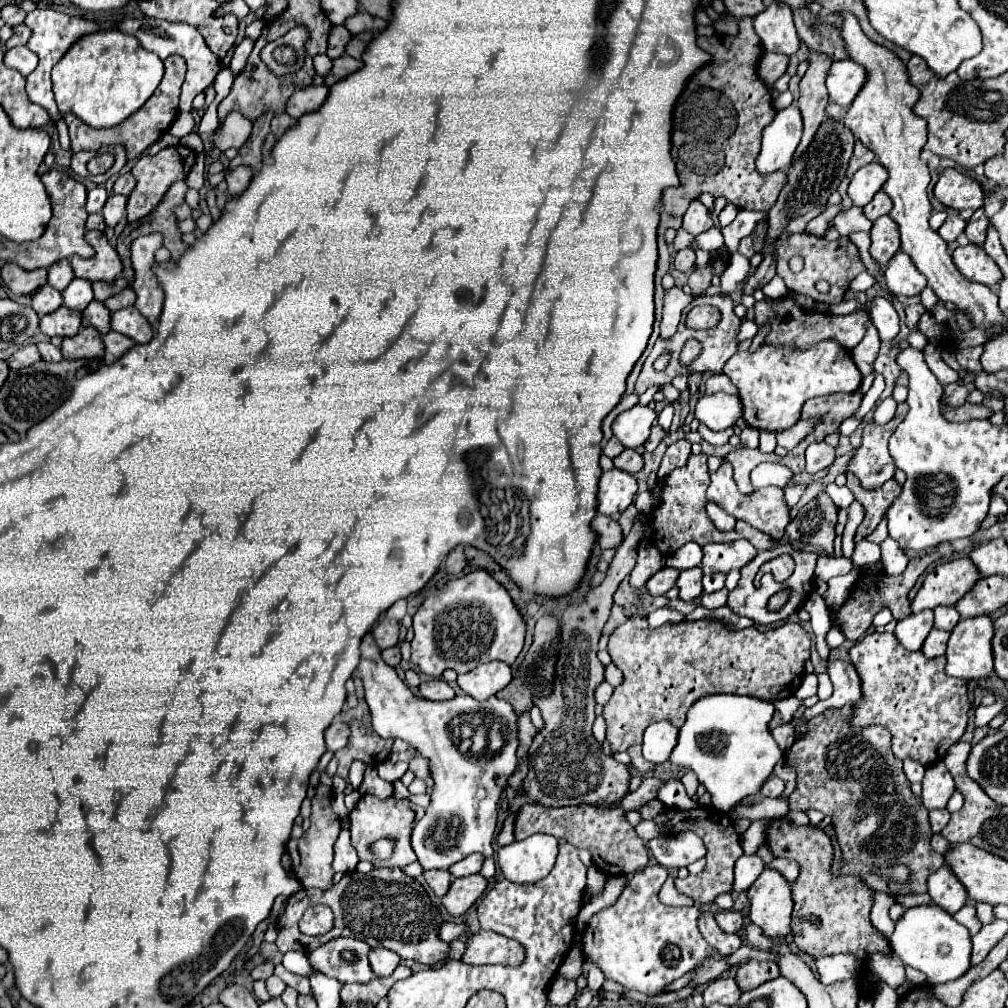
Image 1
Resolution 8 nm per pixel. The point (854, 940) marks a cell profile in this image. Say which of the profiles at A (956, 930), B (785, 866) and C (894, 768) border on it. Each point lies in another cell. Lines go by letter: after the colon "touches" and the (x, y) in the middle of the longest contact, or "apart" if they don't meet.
A: touches (889, 943)
B: touches (794, 861)
C: touches (848, 874)

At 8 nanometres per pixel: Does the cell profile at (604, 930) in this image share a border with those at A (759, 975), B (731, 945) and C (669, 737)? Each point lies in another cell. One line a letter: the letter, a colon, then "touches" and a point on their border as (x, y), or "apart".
A: touches (758, 960)
B: touches (708, 942)
C: apart

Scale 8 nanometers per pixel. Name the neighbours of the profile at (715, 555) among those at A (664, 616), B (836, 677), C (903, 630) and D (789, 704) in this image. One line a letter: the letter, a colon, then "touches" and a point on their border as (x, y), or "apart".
A: apart
B: apart
C: apart
D: apart

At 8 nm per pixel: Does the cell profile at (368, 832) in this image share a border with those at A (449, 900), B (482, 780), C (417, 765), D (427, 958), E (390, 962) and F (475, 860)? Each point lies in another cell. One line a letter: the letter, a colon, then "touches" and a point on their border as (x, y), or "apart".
A: apart
B: touches (410, 842)
C: apart
D: touches (389, 867)
E: apart
F: apart

